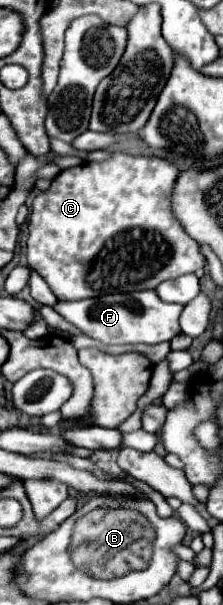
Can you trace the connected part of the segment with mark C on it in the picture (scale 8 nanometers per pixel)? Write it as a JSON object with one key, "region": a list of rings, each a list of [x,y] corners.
{"region":[[[113,153],[111,159],[103,163],[77,165],[61,171],[53,179],[51,187],[39,193],[33,201],[33,211],[27,223],[29,267],[47,281],[57,301],[155,289],[161,281],[203,269],[205,257],[171,211],[171,191],[177,175],[177,167],[165,159],[131,157],[125,153]]]}

